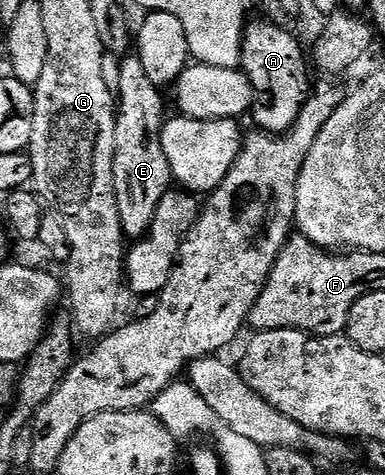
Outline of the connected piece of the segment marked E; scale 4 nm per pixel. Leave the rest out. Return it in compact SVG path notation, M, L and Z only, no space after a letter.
M131 52L121 58L113 187L116 190L122 233L128 239L131 237L131 240L138 240L147 233L161 198L170 190L173 182L161 142L161 131L165 123L161 94L160 87L149 79L138 53Z

